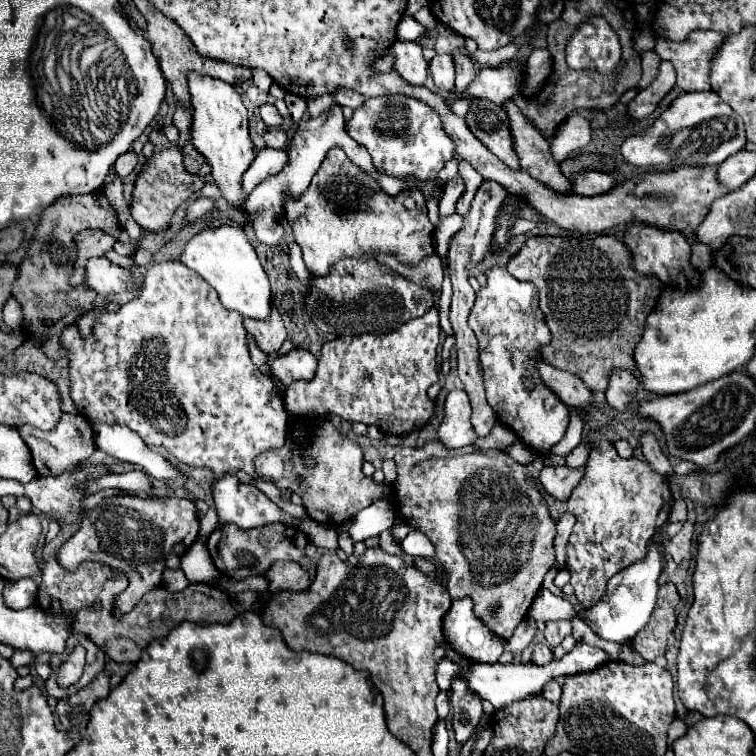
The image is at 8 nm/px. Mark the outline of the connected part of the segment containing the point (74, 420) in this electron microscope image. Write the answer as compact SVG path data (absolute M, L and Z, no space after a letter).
M80 412L62 416L60 424L54 430L48 430L48 432L42 432L34 426L20 426L18 432L20 432L22 440L28 444L30 452L32 452L32 458L34 458L34 464L36 464L36 460L40 460L40 464L44 464L46 472L52 474L52 476L60 476L62 472L70 470L80 460L86 460L96 450L96 442L94 442L94 436L92 436L92 426Z

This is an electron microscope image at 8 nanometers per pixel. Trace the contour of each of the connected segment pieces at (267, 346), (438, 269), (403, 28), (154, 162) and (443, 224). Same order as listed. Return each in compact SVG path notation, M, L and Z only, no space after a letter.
M276 308L272 310L272 316L268 320L264 320L264 322L246 318L244 328L246 328L248 334L254 336L256 346L266 354L276 354L282 348L284 340L286 340L286 328L284 328L282 318L276 312Z
M436 254L432 256L426 256L418 266L404 266L404 264L398 264L398 260L394 256L378 256L378 262L396 270L398 274L402 274L404 278L412 280L414 284L420 284L432 292L440 290L442 286L442 278L444 278L444 272L442 272L442 264L440 264L440 258Z
M404 14L404 18L398 24L398 42L416 42L430 34L430 28L420 24L414 16Z
M162 130L150 132L150 142L154 144L154 156L146 160L142 172L136 178L136 186L132 192L132 218L140 224L140 228L150 232L168 230L170 216L176 212L176 208L188 200L194 192L204 188L204 176L190 174L182 164L182 150L178 144L172 144Z
M430 196L430 200L428 200L428 212L430 212L428 216L430 216L430 220L432 220L434 228L436 228L436 232L434 232L436 252L442 258L444 252L448 252L448 240L450 240L450 236L462 228L464 216L452 214L448 218L440 218L438 216L438 198L436 196Z

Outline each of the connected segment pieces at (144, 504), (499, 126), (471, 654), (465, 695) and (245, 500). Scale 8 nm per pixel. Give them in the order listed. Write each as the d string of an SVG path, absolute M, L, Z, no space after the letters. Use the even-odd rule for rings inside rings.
M116 496L104 500L84 516L80 530L58 550L56 558L66 570L74 570L82 562L94 560L126 574L130 584L114 603L116 614L126 614L146 592L160 584L166 556L190 532L198 532L198 516L194 502L186 498Z
M476 100L466 114L468 128L472 134L492 152L496 154L508 168L520 170L518 156L512 146L512 136L508 130L508 114L502 106L496 106L488 100Z
M470 598L452 602L444 616L444 638L460 656L472 662L494 664L504 650L502 638L492 636L492 632L474 616Z
M456 678L452 684L450 704L452 704L452 728L456 734L456 742L464 744L484 716L482 698L476 692L472 692L462 678Z
M224 474L222 478L212 482L212 498L216 502L218 508L218 518L222 522L232 522L244 530L248 528L256 528L256 526L264 526L270 522L282 522L282 524L294 524L296 518L288 516L286 512L282 512L262 490L258 490L254 484L242 484L236 476L232 474Z

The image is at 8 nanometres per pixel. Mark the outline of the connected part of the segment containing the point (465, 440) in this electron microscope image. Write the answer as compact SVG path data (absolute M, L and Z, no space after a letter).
M452 390L446 396L444 420L438 426L438 440L448 448L464 448L476 440L476 432L470 424L470 400L464 390Z

